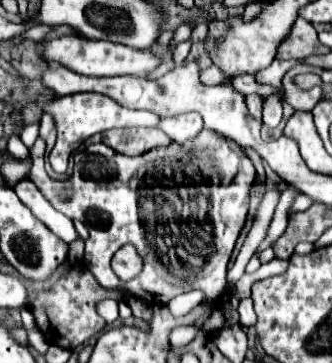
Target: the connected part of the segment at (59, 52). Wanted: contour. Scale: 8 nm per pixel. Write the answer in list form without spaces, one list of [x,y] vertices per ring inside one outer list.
[[[81,35],[73,37],[59,37],[53,41],[43,43],[43,57],[47,61],[61,63],[67,69],[73,69],[81,75],[93,75],[93,77],[111,77],[111,75],[139,75],[147,77],[151,71],[155,71],[161,65],[161,57],[145,51],[145,49],[131,49],[121,43],[103,41],[103,39],[87,39]]]

